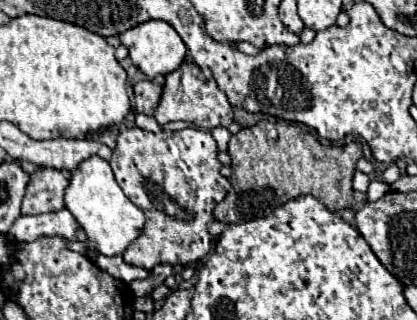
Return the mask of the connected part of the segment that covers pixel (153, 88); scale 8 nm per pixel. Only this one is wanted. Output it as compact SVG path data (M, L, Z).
M141 80L133 86L133 92L135 92L135 110L153 116L157 102L161 98L161 84L155 84L153 80Z

